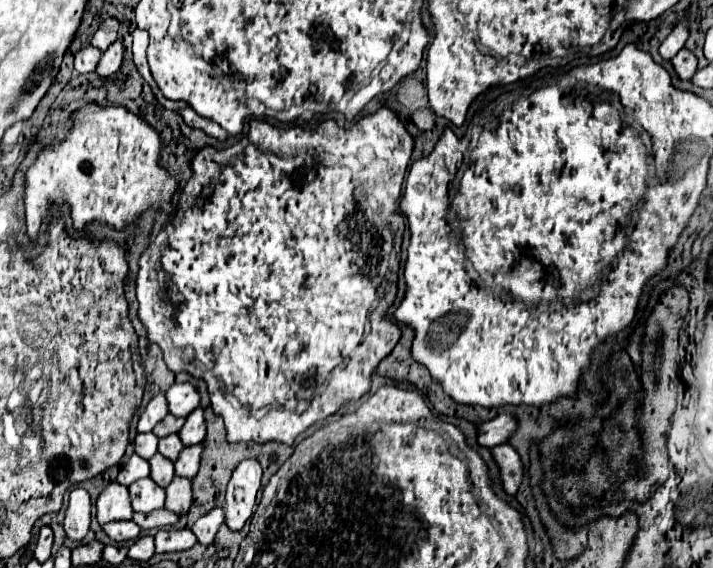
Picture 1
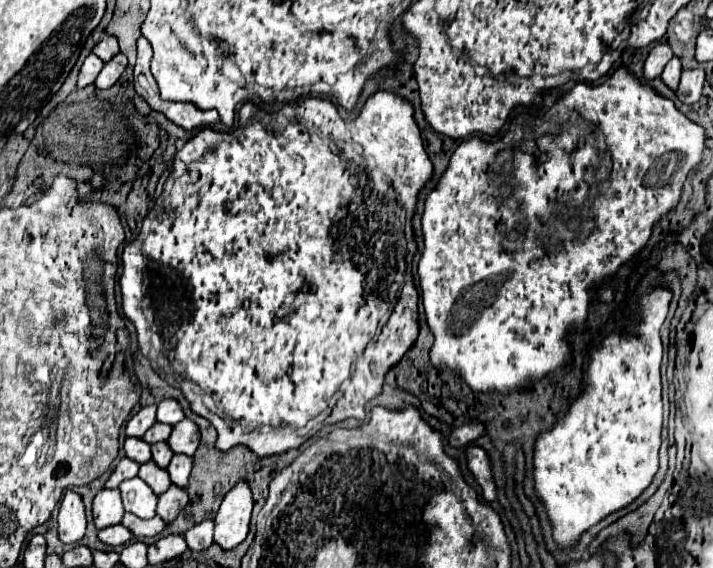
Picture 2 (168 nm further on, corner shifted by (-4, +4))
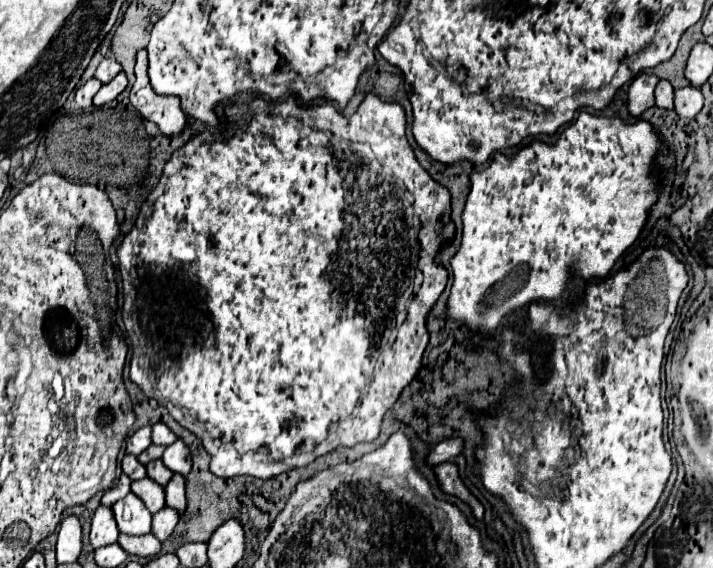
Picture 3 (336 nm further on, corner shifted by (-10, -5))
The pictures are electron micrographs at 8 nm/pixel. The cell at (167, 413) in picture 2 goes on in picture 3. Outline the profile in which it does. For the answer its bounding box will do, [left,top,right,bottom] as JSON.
[152,422,178,446]

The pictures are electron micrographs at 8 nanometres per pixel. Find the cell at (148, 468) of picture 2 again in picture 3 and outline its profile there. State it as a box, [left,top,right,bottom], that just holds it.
[132,478,166,514]

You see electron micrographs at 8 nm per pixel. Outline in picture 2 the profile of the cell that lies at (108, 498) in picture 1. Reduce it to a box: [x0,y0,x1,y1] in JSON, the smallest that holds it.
[92,489,124,529]

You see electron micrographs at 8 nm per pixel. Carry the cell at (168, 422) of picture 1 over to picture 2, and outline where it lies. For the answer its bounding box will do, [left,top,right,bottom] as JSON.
[142,423,172,445]

